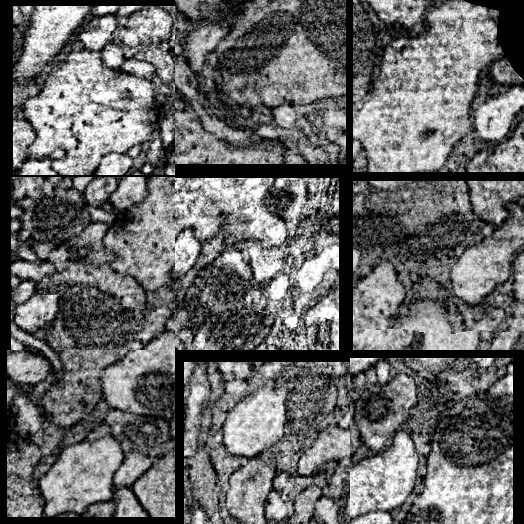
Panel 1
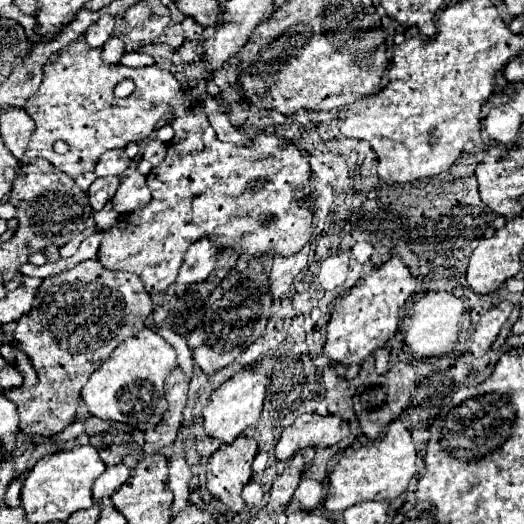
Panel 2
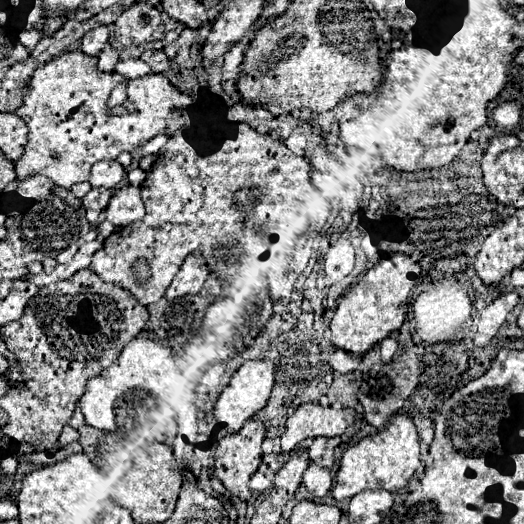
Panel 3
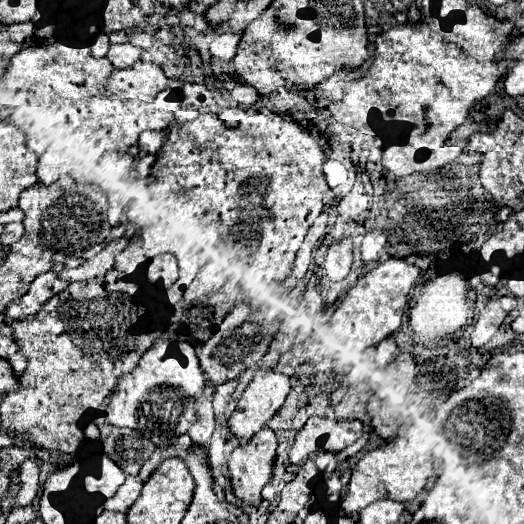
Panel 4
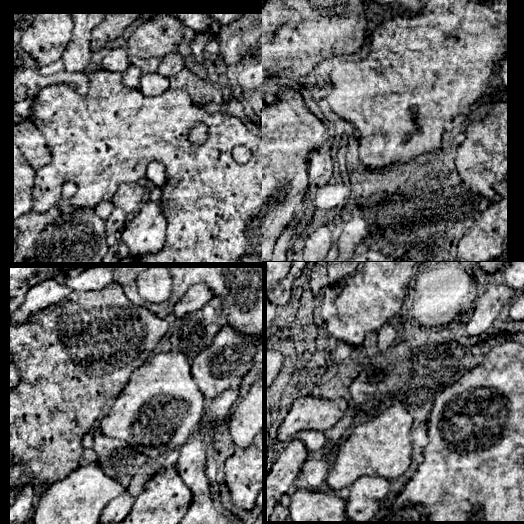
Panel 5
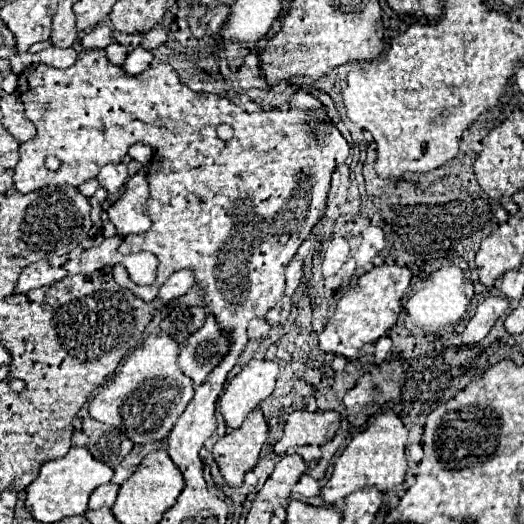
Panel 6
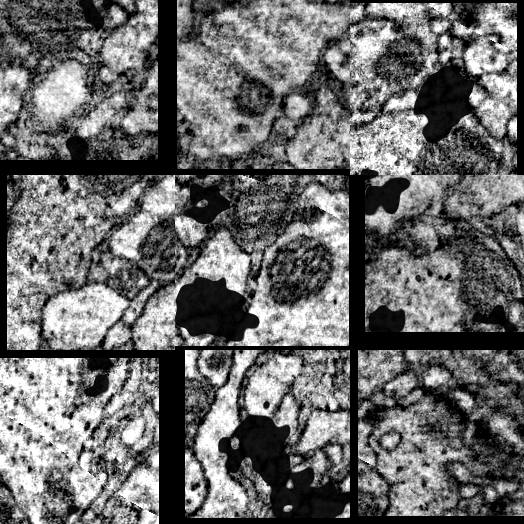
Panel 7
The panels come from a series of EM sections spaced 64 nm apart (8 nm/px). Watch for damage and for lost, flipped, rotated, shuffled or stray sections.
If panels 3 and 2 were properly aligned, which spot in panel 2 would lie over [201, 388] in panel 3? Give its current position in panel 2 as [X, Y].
[198, 398]

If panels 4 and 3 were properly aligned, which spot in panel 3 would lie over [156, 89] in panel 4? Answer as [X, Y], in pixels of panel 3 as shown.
[166, 103]

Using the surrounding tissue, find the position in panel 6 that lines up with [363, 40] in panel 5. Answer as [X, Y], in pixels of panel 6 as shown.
[381, 52]

